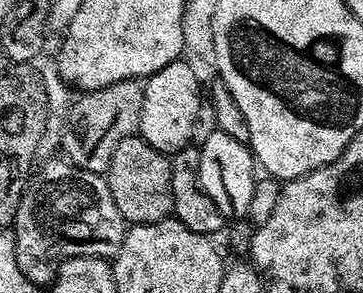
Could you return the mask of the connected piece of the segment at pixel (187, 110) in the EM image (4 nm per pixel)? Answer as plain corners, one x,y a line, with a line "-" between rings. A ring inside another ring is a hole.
176,61
165,65
160,71
146,80
143,88
143,108
138,134
153,149
174,153
191,143
193,123
197,120
201,100
201,84
194,77
187,62

